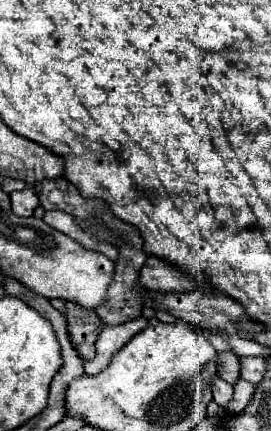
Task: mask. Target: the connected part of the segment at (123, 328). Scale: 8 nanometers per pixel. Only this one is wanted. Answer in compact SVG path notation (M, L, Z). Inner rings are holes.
M138 317L134 321L128 321L126 325L118 325L118 327L104 327L102 333L98 335L96 341L96 355L94 359L90 359L86 363L86 375L94 377L98 375L108 363L110 359L144 327L148 325L148 321L144 317Z

